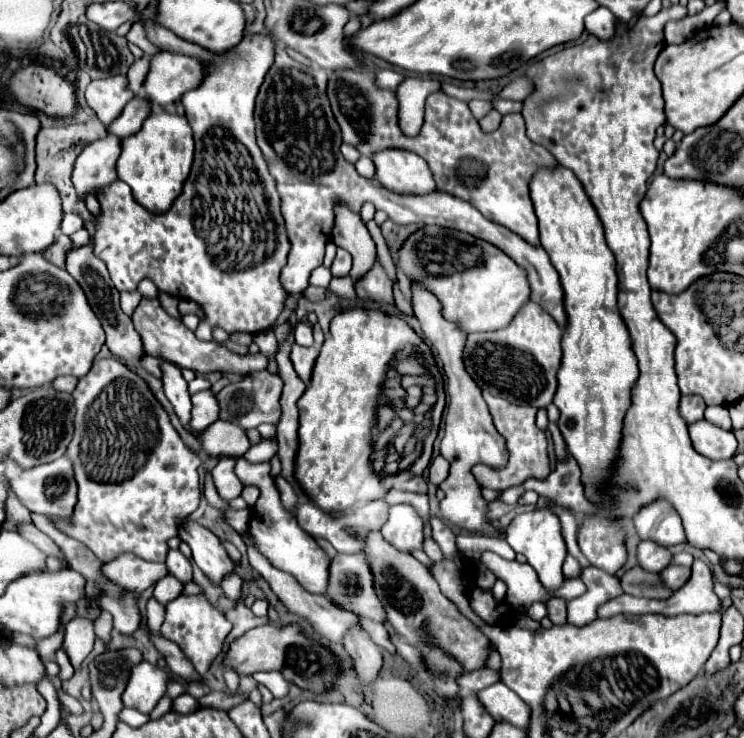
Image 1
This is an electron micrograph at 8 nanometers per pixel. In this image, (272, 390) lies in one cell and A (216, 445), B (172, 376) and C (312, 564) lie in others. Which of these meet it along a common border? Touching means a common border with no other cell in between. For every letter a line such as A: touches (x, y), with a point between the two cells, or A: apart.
A: touches (232, 422)
B: apart
C: apart

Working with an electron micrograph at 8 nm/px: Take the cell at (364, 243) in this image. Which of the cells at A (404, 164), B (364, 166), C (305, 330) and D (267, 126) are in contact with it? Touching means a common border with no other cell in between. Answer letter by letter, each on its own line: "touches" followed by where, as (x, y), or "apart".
A: apart
B: apart
C: apart
D: touches (335, 215)

